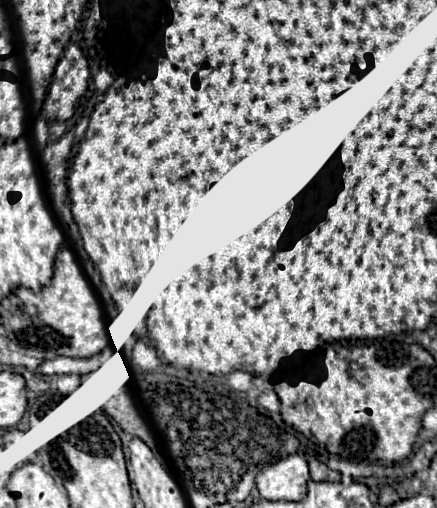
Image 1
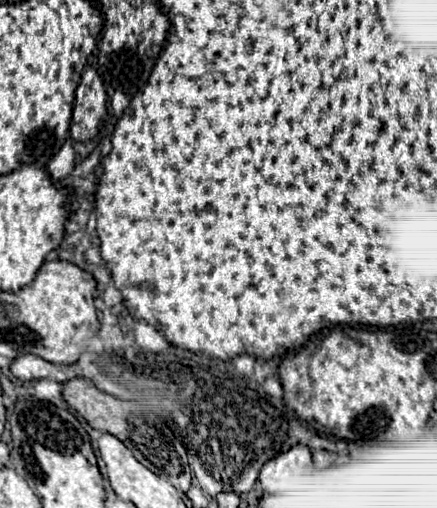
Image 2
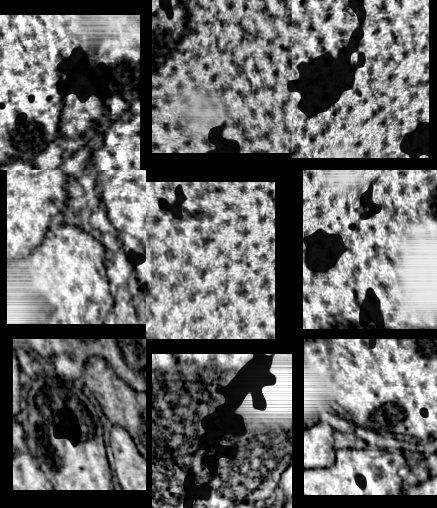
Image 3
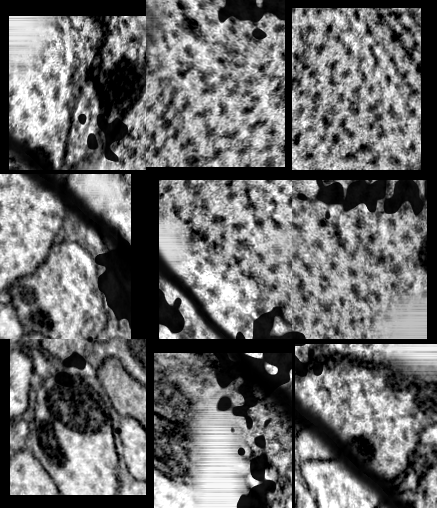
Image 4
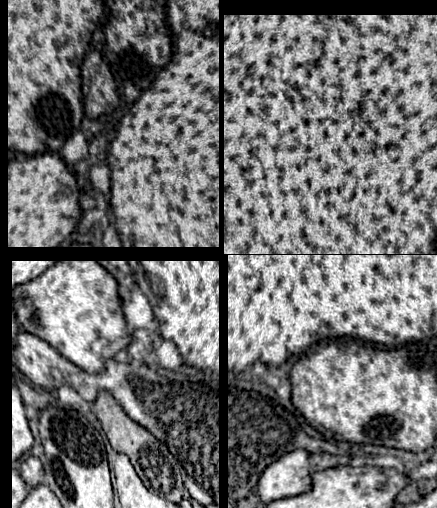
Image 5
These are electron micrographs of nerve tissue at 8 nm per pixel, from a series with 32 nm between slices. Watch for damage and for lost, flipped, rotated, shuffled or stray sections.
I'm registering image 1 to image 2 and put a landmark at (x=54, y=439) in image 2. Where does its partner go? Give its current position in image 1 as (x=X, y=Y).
(x=86, y=440)

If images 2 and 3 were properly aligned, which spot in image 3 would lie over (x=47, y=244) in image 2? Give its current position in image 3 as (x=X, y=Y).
(x=54, y=207)

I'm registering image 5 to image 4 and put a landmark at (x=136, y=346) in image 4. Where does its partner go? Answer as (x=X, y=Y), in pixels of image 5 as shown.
(x=133, y=380)

